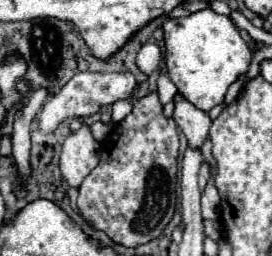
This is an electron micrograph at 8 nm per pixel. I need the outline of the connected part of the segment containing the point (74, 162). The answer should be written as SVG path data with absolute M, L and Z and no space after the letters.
M81 126L79 132L67 136L63 142L61 152L61 176L65 182L73 188L79 188L79 184L89 176L89 172L99 162L99 142L91 136L89 126Z

